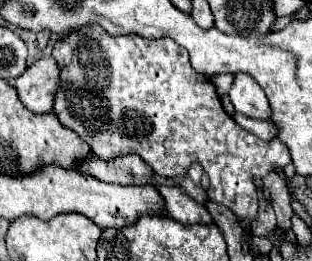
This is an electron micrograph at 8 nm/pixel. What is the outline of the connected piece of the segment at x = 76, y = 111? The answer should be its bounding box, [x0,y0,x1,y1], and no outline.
[53,26,291,240]

